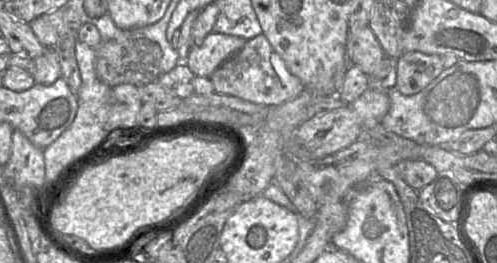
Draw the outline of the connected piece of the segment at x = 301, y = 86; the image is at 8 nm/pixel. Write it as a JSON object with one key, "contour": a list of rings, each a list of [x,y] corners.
{"contour":[[[263,34],[247,40],[244,47],[224,61],[209,78],[216,93],[268,107],[282,105],[299,96],[306,88],[306,85],[289,71],[284,60]]]}

